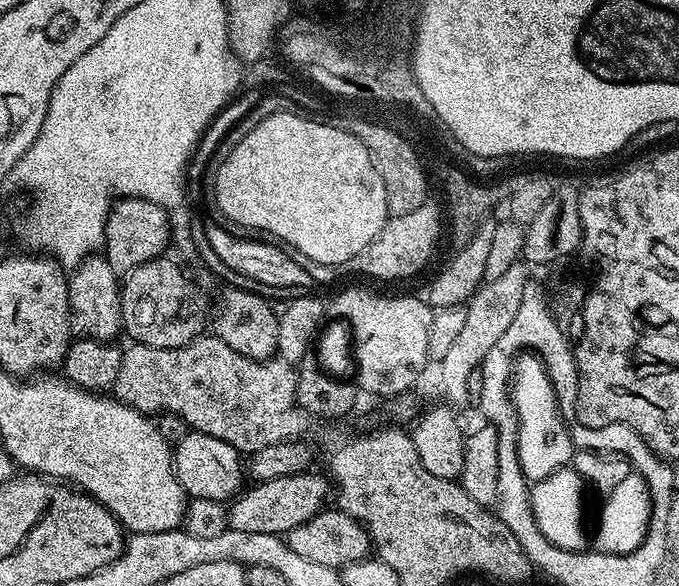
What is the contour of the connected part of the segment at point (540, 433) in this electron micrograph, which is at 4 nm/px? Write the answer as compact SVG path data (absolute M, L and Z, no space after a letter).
M533 352L521 353L515 360L511 377L511 398L519 418L519 462L530 482L539 482L567 467L575 452L571 429L562 417L556 392L539 356Z

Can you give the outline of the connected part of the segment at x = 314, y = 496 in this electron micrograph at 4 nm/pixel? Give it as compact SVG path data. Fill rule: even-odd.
M305 470L286 478L274 478L261 484L253 483L248 487L227 505L227 527L247 530L249 534L284 536L294 530L294 526L310 522L310 518L314 518L325 507L324 499L327 496L329 499L330 496L329 477L319 476L316 470Z

